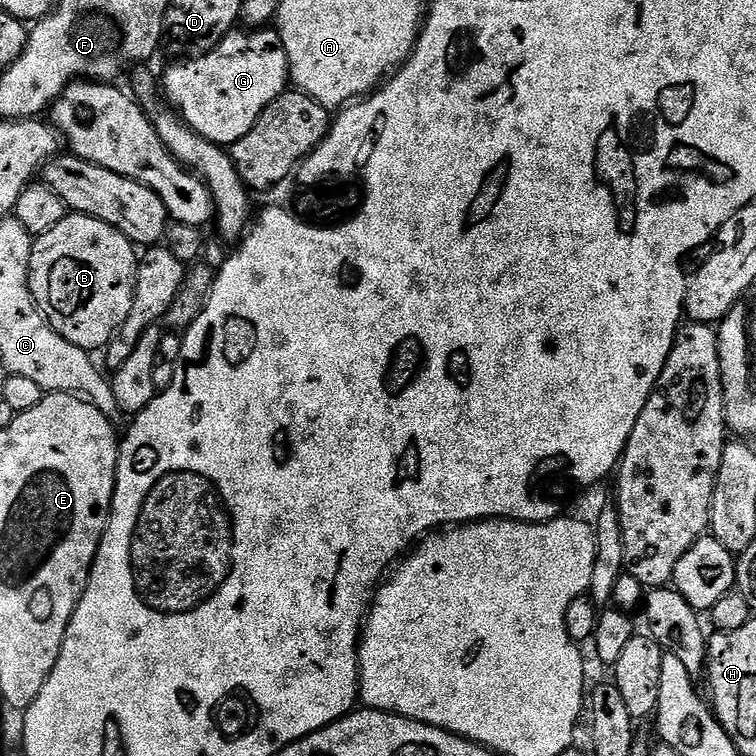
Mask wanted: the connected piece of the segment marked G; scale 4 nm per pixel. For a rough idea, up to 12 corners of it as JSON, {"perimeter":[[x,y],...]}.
{"perimeter":[[280,33],[172,62],[167,103],[221,146],[290,88]]}

